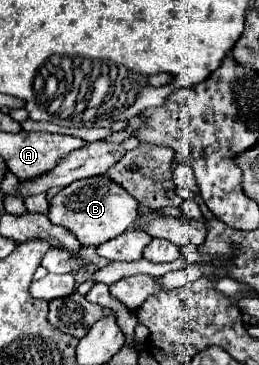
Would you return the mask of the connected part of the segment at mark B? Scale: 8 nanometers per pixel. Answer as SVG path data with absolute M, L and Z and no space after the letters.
M96 175L88 179L80 179L76 183L70 183L64 187L52 201L48 217L54 225L70 229L76 239L88 247L88 245L102 245L126 229L134 227L134 221L138 217L140 203L118 183L114 183L108 175Z

